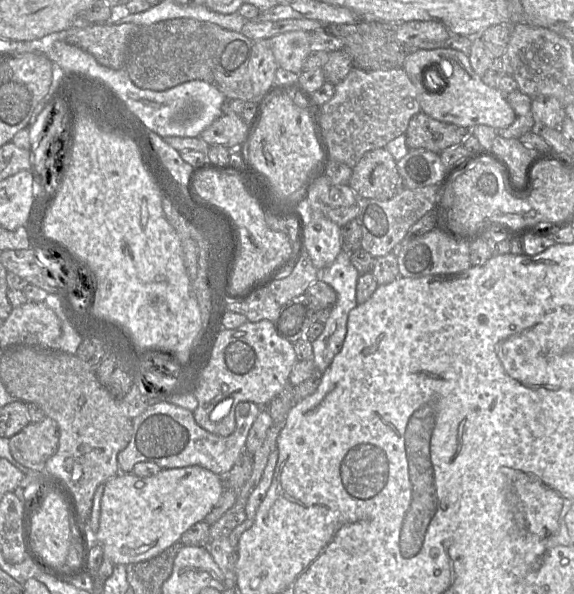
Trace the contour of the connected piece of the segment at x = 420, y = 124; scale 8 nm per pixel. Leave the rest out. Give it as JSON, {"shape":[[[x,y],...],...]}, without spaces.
{"shape":[[[420,111],[410,120],[405,132],[409,149],[423,148],[435,153],[461,144],[470,130],[455,124],[438,121]]]}

